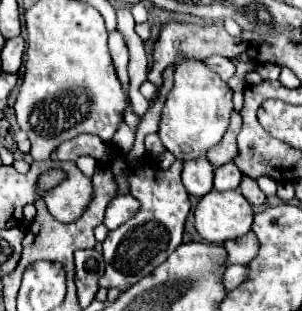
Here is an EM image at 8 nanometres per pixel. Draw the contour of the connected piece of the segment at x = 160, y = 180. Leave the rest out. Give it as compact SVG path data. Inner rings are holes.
M154 160L128 162L126 182L130 194L140 202L140 208L128 222L108 232L106 240L102 242L106 272L100 278L100 286L128 290L132 284L152 274L154 268L160 266L182 244L182 232L186 216L190 212L190 200L188 192L182 186L180 170L182 160L176 160L168 170L160 168Z

